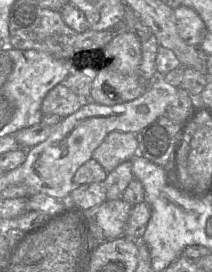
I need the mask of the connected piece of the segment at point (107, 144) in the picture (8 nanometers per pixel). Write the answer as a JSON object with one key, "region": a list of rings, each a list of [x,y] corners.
{"region":[[[112,131],[93,151],[92,158],[109,173],[138,154],[137,136],[130,132]]]}

